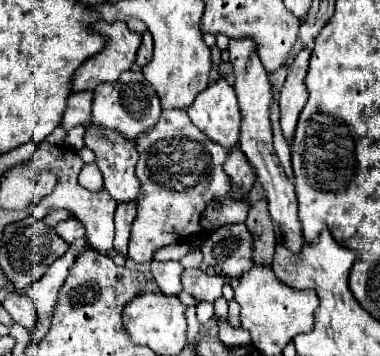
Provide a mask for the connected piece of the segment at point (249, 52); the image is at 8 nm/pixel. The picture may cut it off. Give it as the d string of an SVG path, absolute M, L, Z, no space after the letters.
M231 39L229 41L229 55L231 55L231 65L233 65L233 75L235 75L235 93L239 99L241 107L241 137L239 137L239 147L247 155L249 163L255 167L257 179L261 181L265 189L265 197L269 201L269 213L279 229L281 241L287 245L291 253L297 253L303 247L303 235L301 235L301 221L297 217L297 197L295 197L295 187L293 183L285 177L283 167L279 163L279 157L275 155L273 149L273 131L271 131L271 121L269 121L269 105L273 103L271 95L271 85L267 79L265 67L259 63L255 55L255 43L251 39Z

